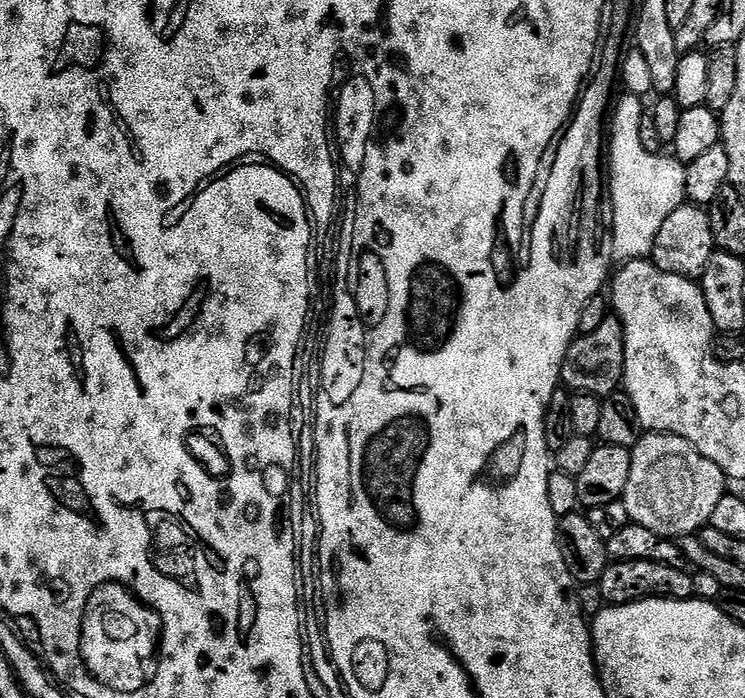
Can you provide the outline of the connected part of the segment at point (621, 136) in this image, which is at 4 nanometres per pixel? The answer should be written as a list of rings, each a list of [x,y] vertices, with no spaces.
[[[623,93],[621,97],[615,101],[608,124],[608,181],[612,202],[611,254],[613,263],[616,264],[647,259],[651,255],[658,230],[677,206],[686,200],[686,166],[674,156],[668,158],[666,154],[650,154],[639,139],[639,127],[642,126],[642,118],[646,114],[645,101],[632,93]]]

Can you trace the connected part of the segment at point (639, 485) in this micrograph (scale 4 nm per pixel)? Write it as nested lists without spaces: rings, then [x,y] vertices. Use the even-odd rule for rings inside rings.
[[[649,432],[641,435],[632,449],[630,482],[622,497],[631,523],[646,526],[654,534],[679,538],[699,533],[708,524],[718,498],[726,495],[726,477],[710,458],[698,454],[690,442],[671,432]]]

